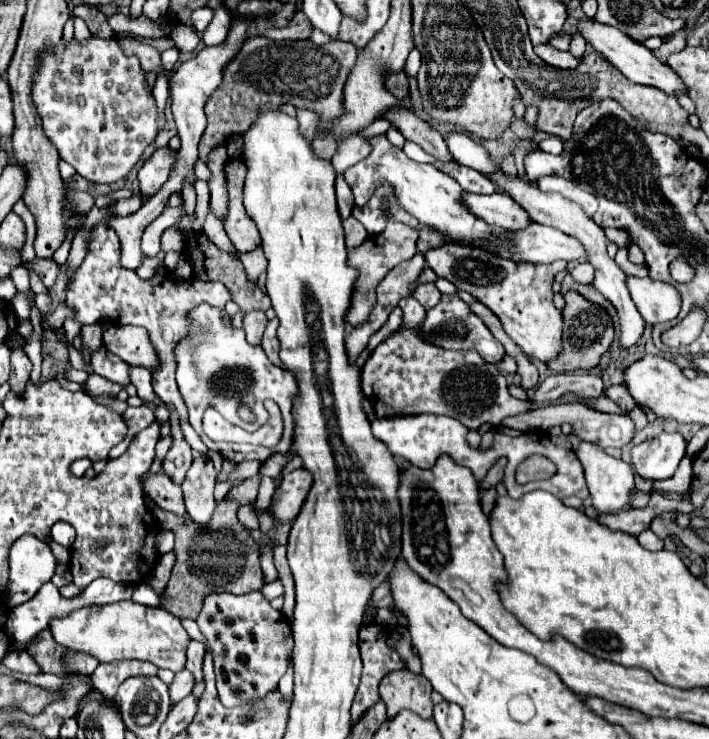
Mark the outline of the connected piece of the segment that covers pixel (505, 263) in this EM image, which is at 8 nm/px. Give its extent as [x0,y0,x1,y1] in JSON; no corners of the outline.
[424,241,566,363]

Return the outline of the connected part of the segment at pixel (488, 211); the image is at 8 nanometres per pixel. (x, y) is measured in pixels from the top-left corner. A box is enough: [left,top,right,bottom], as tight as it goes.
[462,193,530,231]

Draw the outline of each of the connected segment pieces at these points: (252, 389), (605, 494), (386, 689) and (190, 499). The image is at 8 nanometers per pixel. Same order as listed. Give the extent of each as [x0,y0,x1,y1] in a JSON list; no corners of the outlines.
[[174,303,296,463],[576,443,634,513],[380,669,432,719],[182,455,216,527]]

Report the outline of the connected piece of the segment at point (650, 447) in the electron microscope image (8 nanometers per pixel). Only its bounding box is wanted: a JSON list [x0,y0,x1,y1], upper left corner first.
[632,433,686,479]

